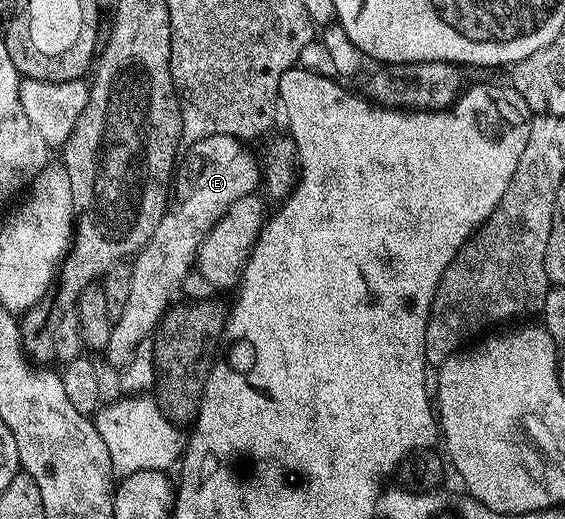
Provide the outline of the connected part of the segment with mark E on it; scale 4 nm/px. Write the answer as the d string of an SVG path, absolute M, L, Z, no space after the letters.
M205 135L193 146L192 153L185 160L183 157L174 180L174 205L165 212L146 246L131 261L130 299L113 323L106 349L110 363L124 365L137 344L145 341L157 329L173 303L172 295L185 283L195 263L196 251L214 222L225 210L234 206L238 198L253 195L257 191L256 187L261 187L257 157L251 156L244 148L247 147L235 136Z

